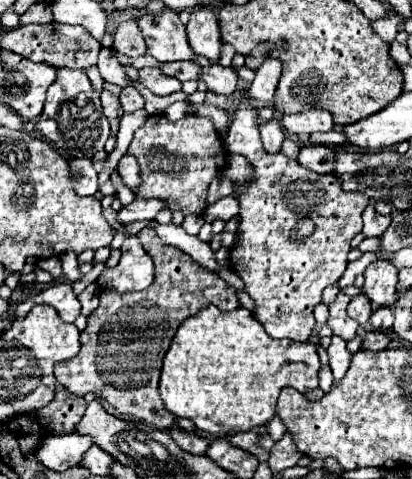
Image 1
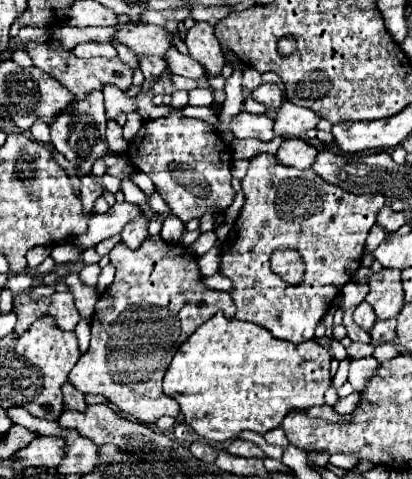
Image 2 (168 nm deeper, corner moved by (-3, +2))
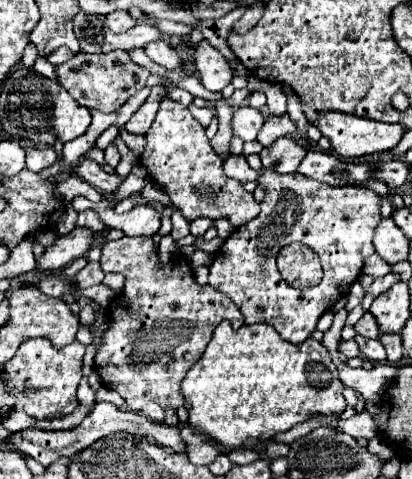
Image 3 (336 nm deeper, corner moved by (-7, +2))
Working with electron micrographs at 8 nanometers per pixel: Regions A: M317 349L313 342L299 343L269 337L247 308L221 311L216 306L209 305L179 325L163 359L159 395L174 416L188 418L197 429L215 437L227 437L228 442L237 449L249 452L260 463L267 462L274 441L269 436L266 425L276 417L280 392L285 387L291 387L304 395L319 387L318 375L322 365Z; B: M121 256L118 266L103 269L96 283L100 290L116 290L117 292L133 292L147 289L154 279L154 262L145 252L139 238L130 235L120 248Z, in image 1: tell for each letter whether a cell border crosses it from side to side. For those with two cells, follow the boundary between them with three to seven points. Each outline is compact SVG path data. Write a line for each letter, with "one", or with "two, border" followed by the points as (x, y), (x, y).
A: two, border (265, 425), (258, 425), (247, 431), (232, 432), (226, 436)
B: one

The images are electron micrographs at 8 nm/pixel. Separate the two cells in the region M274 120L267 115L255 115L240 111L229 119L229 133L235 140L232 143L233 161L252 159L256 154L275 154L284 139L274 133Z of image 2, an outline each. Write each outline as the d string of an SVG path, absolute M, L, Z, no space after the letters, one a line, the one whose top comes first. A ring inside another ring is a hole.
M240 111L232 119L229 119L229 133L235 139L257 139L262 142L274 140L274 120L267 115L255 115Z
M277 136L270 142L262 142L257 139L235 139L232 143L233 161L241 159L252 159L256 154L275 154L283 144L284 139Z

